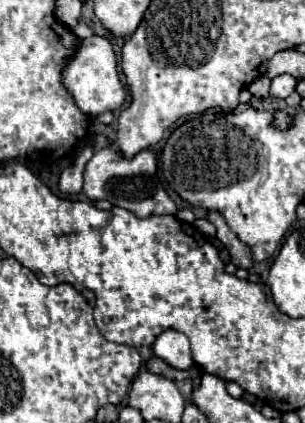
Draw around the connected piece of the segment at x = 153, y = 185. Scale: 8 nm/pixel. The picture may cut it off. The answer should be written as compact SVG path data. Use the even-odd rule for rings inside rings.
M114 147L98 151L84 169L84 187L82 193L90 201L108 199L112 205L132 211L136 217L150 215L176 215L176 205L164 191L158 175L156 175L156 155L150 149L140 151L134 159L126 161L120 151Z

